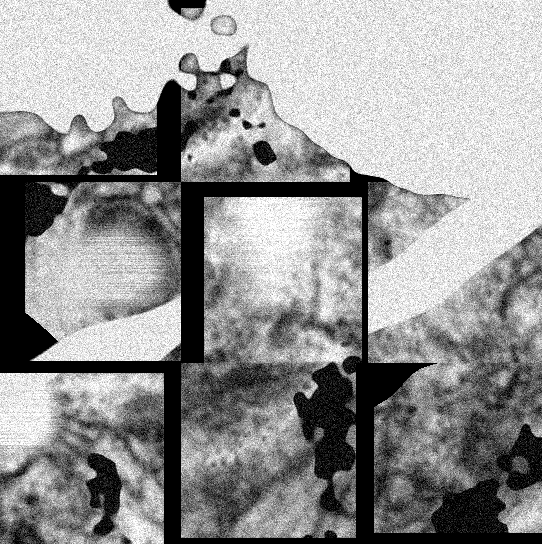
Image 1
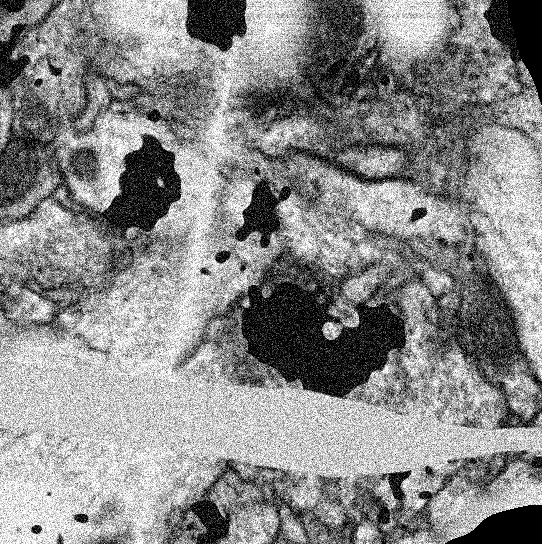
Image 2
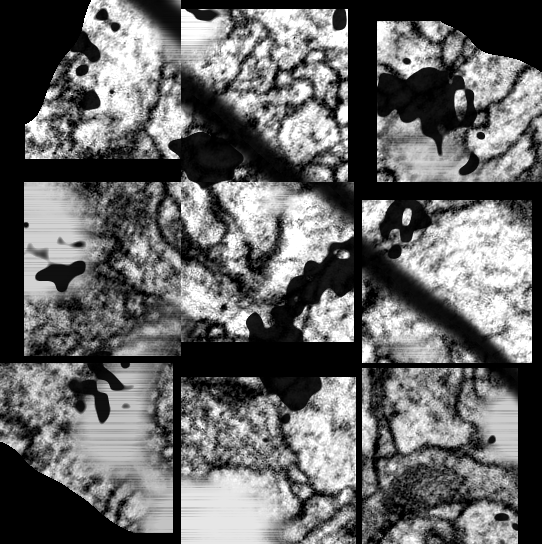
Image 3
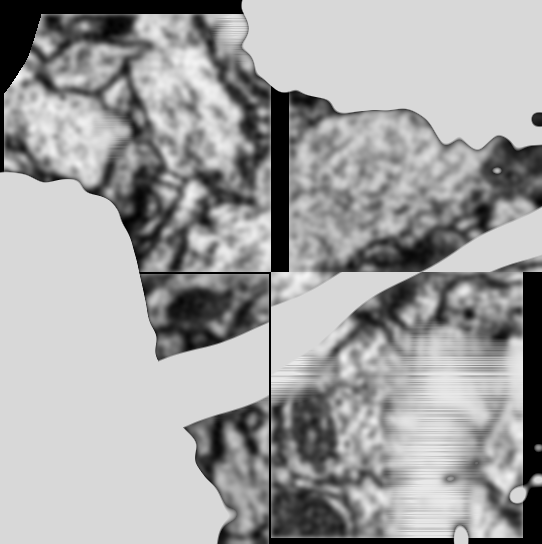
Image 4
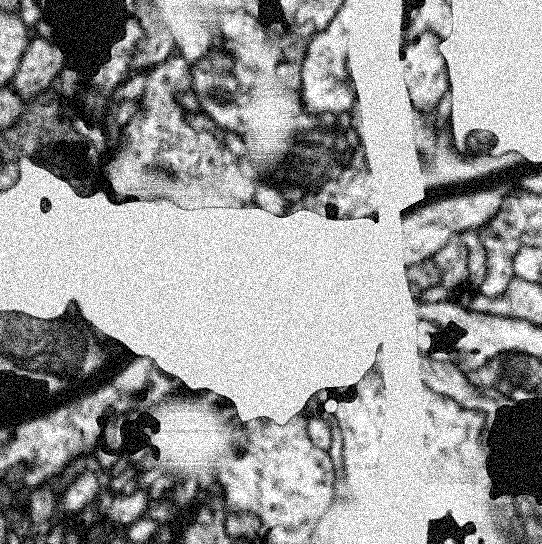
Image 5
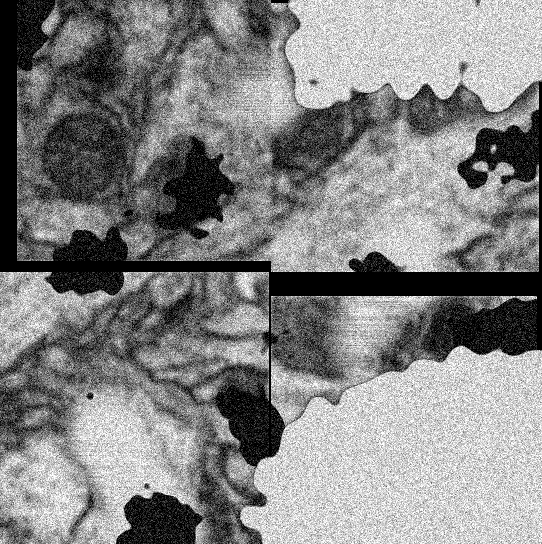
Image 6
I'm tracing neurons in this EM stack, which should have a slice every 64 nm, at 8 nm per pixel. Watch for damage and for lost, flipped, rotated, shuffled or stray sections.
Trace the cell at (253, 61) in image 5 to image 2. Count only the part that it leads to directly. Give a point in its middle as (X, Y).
(229, 493)

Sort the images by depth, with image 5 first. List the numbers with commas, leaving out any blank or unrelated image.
5, 6, 4, 1, 3, 2

